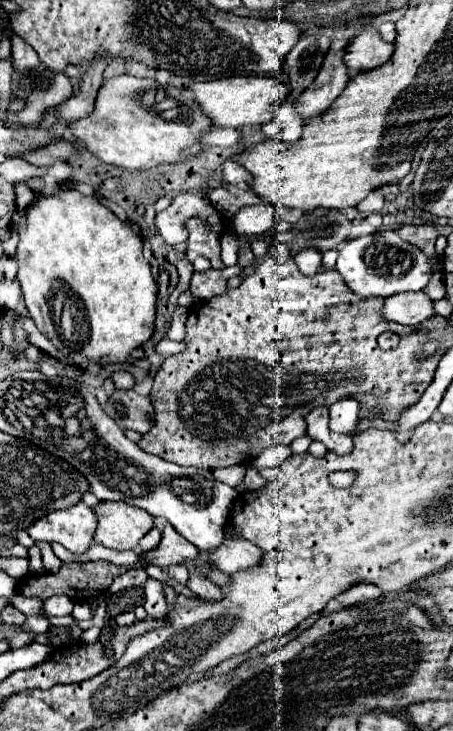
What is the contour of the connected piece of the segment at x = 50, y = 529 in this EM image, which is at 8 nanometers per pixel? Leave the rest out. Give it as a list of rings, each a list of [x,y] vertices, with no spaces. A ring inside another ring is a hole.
[[[85,502],[51,512],[34,522],[27,532],[34,541],[59,542],[73,554],[83,554],[93,542],[97,516]]]

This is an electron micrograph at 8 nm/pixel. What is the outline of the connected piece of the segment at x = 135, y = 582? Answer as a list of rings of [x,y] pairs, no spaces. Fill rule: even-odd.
[[[131,568],[131,570],[127,570],[125,574],[121,574],[121,576],[117,576],[117,578],[113,580],[113,584],[109,586],[109,590],[111,590],[111,592],[121,592],[121,590],[125,590],[125,588],[143,586],[147,578],[149,578],[149,576],[147,576],[147,572],[145,572],[143,568]]]

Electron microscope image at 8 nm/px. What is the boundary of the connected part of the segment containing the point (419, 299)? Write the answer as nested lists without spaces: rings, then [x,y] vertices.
[[[401,292],[385,298],[381,316],[397,324],[419,324],[435,314],[433,302],[423,292]]]

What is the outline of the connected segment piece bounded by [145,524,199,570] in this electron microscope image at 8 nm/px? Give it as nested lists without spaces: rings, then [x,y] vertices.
[[[165,524],[161,544],[155,550],[147,552],[145,560],[149,564],[157,564],[163,570],[169,570],[171,566],[185,564],[187,560],[197,560],[197,556],[199,556],[197,548],[189,540],[181,538],[181,534],[177,534],[177,530],[173,530],[173,526]]]

